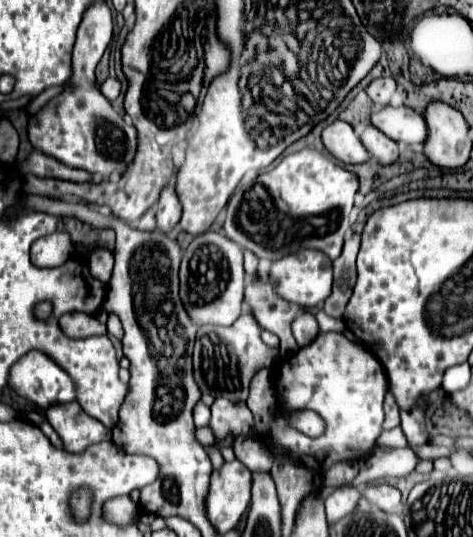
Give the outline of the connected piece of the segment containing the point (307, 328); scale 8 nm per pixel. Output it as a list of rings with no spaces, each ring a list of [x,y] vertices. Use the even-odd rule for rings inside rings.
[[[301,312],[299,318],[293,322],[293,336],[295,336],[299,348],[309,346],[317,338],[317,334],[319,334],[319,324],[317,324],[315,316],[309,312]]]

